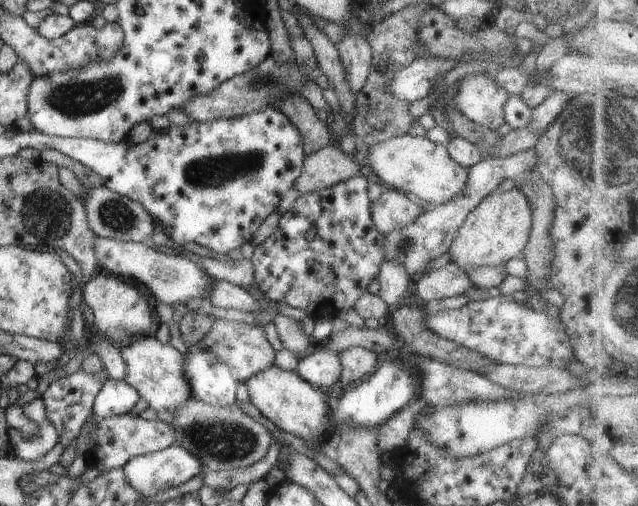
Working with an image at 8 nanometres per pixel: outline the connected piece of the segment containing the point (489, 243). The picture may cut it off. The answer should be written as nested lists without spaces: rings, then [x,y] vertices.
[[[513,187],[510,190],[501,191],[495,188],[467,213],[446,253],[449,254],[451,261],[459,268],[469,269],[469,267],[473,268],[475,266],[504,265],[509,258],[521,256],[530,233],[531,211],[527,197],[519,189]]]

